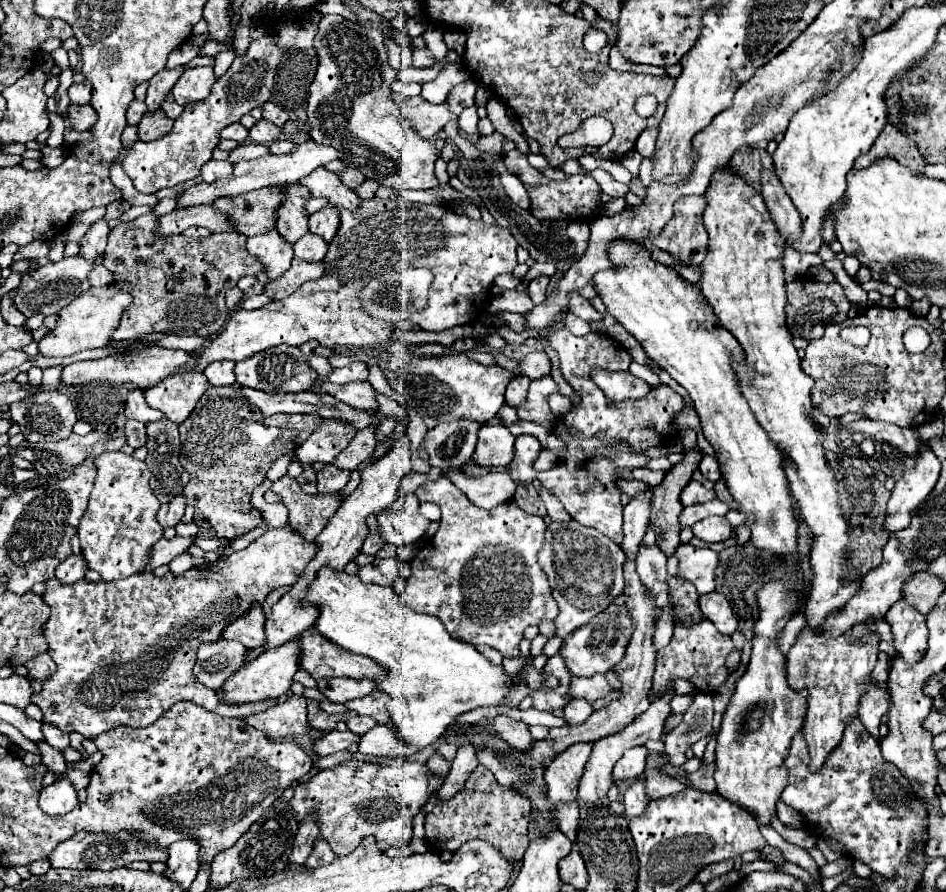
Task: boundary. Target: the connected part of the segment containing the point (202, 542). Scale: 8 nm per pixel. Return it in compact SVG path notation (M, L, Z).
M196 536L196 546L200 546L204 552L214 552L218 546L224 546L224 544L230 544L230 542L228 542L228 540L220 540L220 538L206 540L206 538Z

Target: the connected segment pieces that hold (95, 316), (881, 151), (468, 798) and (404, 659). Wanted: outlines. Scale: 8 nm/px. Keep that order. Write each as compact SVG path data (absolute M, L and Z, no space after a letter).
M112 286L90 288L88 292L82 292L58 312L56 328L48 330L48 334L38 342L38 354L48 358L58 358L58 356L70 356L82 350L106 346L108 336L112 334L112 328L116 328L116 320L120 320L124 308L128 308L128 302L132 302L132 296Z
M888 124L880 132L880 136L876 138L868 154L856 160L854 168L858 170L868 168L868 164L872 164L872 160L878 160L880 156L890 156L914 172L924 172L924 166L926 166L920 152L916 152L916 146L912 144L912 140L904 136L900 130L896 130L896 126L888 126Z
M478 766L478 770L468 778L464 792L458 792L456 798L438 804L430 814L426 814L426 840L432 850L454 852L468 840L480 838L502 850L508 860L518 862L528 848L526 832L530 822L530 810L532 808L528 798L520 796L508 786L500 786L484 766Z
M322 568L316 580L308 588L306 604L314 604L320 608L320 616L316 620L316 630L320 634L324 634L330 642L334 642L336 646L352 654L372 658L376 664L380 664L386 670L386 678L378 682L378 688L390 696L386 708L392 716L392 722L400 730L402 740L418 750L440 740L448 724L458 714L464 714L478 706L502 706L510 690L520 682L526 682L526 686L532 692L558 688L556 676L546 674L544 670L538 670L534 666L526 666L518 670L516 676L508 676L502 664L492 664L472 644L448 636L444 624L440 624L436 616L418 614L412 612L408 606L404 606L400 596L390 586L380 588L376 584L362 584L358 576L348 576L346 572L332 572L330 568Z

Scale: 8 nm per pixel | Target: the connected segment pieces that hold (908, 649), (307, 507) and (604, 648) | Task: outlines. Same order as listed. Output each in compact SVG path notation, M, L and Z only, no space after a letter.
M896 602L884 620L892 628L894 636L894 652L898 658L902 658L906 664L914 666L920 662L928 648L928 628L926 628L926 616L918 614L912 606Z
M284 476L276 480L270 490L280 498L280 502L288 508L288 526L296 530L304 540L314 540L336 506L340 506L338 494L306 494L300 484L292 476Z
M610 604L604 612L596 614L588 624L572 632L572 636L566 636L558 654L564 658L568 672L574 676L592 676L598 672L606 674L614 664L622 660L630 634L632 634L632 622L628 620L626 608Z

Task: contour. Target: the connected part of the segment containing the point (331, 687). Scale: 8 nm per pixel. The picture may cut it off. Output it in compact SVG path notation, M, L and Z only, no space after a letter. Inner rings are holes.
M328 678L328 680L318 680L318 690L330 700L330 702L346 702L354 698L364 698L376 688L376 682L362 678L362 680L352 680L352 678Z

